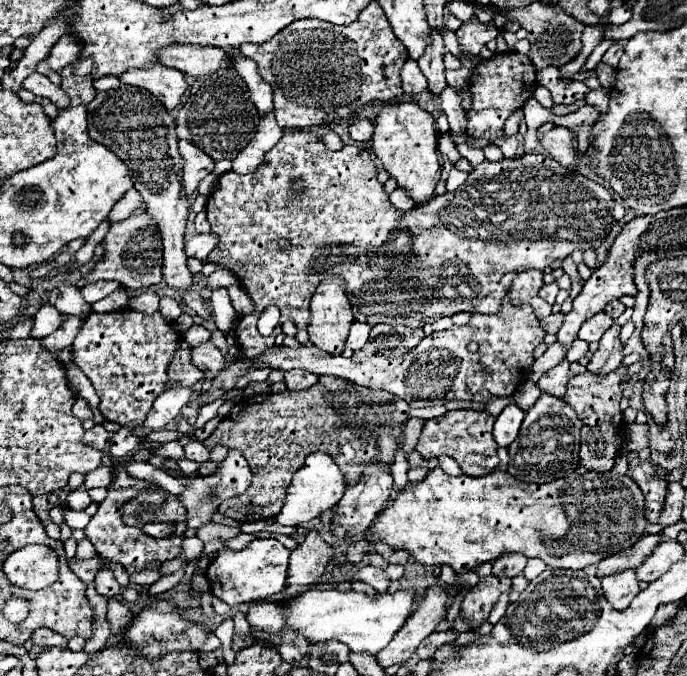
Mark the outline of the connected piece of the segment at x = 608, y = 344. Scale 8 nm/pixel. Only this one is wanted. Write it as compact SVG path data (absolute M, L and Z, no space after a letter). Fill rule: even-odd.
M613 323L601 337L599 341L599 349L595 351L595 355L589 359L587 363L587 369L591 373L597 373L597 375L607 375L611 371L615 371L619 367L619 363L623 361L623 343L619 339L619 331L621 331L621 325Z

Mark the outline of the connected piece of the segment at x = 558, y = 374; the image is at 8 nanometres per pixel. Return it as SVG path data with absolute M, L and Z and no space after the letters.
M563 359L557 367L553 367L551 371L547 371L547 373L539 379L537 385L541 387L541 391L547 391L547 393L557 395L557 397L563 397L569 377L571 377L571 373L569 373L569 361Z

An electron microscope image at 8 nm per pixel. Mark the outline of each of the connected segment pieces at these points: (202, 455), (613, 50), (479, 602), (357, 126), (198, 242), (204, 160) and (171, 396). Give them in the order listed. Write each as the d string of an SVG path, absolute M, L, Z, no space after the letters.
M191 441L189 445L185 445L185 457L193 459L197 463L203 463L209 459L209 451L199 441Z
M611 45L611 47L605 51L605 55L603 55L603 63L611 65L611 67L615 69L617 63L619 63L619 59L621 59L621 55L623 55L623 47L621 47L621 45Z
M481 577L475 587L471 587L461 603L461 617L471 625L471 629L477 629L481 623L487 621L493 605L497 603L499 595L511 587L511 579L507 577Z
M357 119L351 123L349 127L349 135L353 141L359 141L359 143L369 143L371 141L371 135L373 135L373 121L369 119Z
M203 233L203 235L195 235L193 239L189 239L185 243L185 255L187 257L195 257L199 261L205 261L209 251L217 245L217 235L213 233Z
M179 141L179 153L185 161L185 165L183 165L185 193L187 193L187 197L191 197L197 191L199 181L213 171L215 161L209 155L205 155L201 149L197 149L195 145L191 145L187 141Z
M181 385L159 395L159 399L155 399L153 409L145 419L145 427L161 429L169 421L173 421L179 415L181 407L191 399L191 395L193 395L193 387L181 387Z

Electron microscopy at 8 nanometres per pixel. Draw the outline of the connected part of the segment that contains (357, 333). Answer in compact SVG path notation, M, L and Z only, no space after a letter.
M353 321L351 333L349 333L347 341L345 341L345 347L353 349L353 351L363 349L363 345L365 345L367 339L369 339L369 331L371 331L371 327L369 327L367 323L357 323L357 321Z

